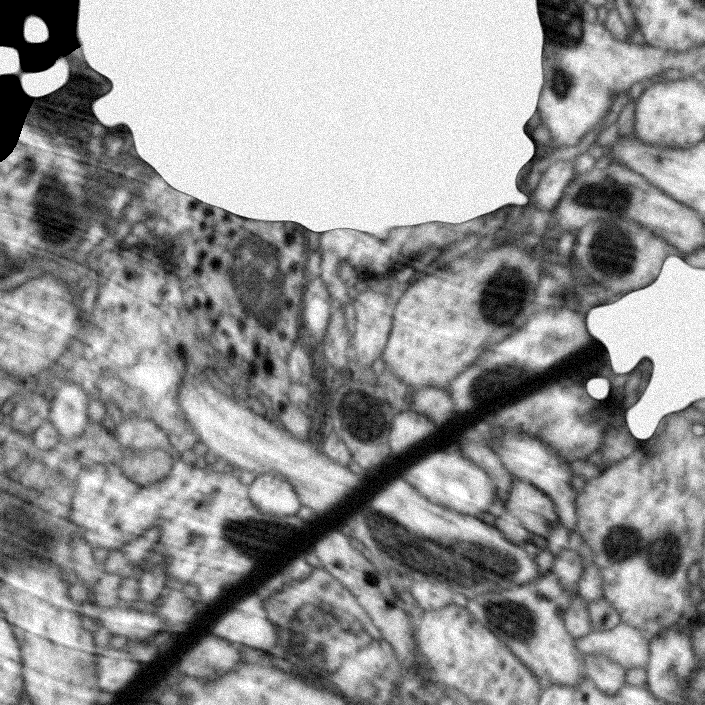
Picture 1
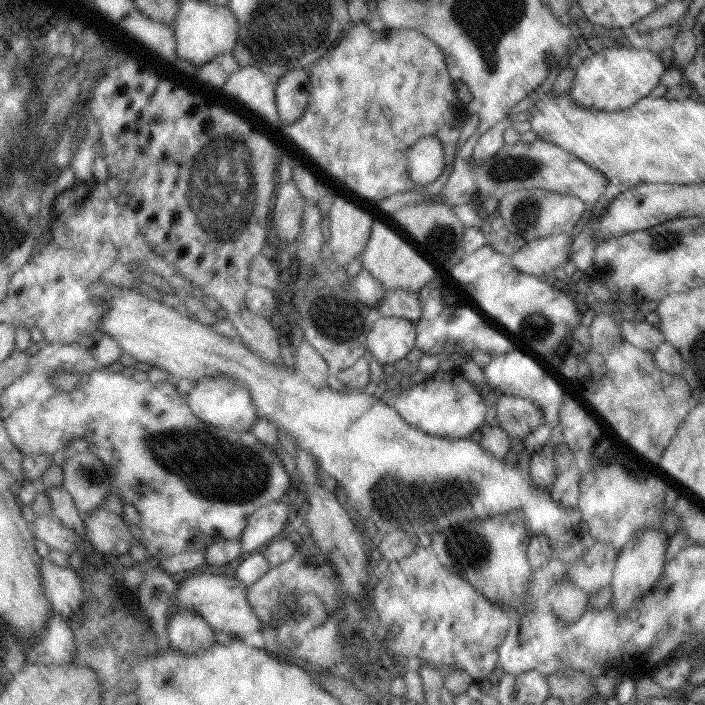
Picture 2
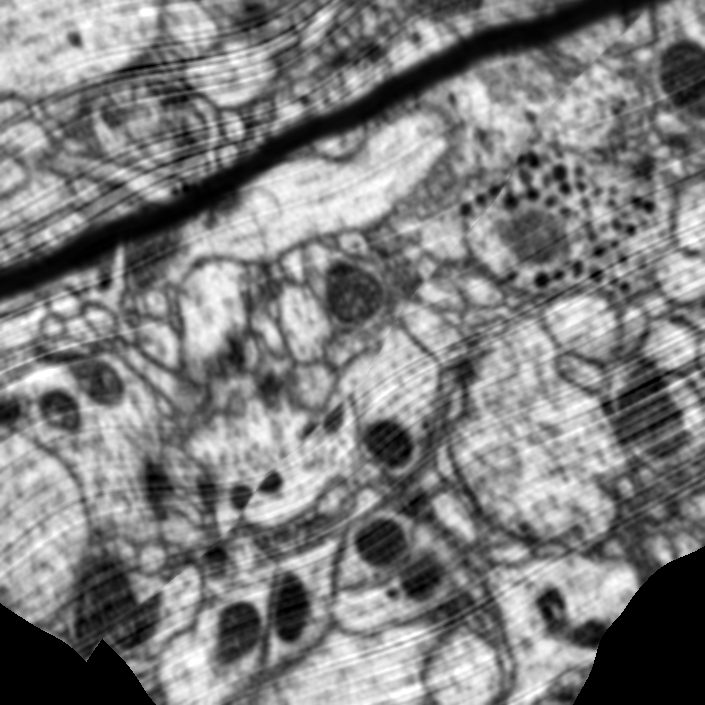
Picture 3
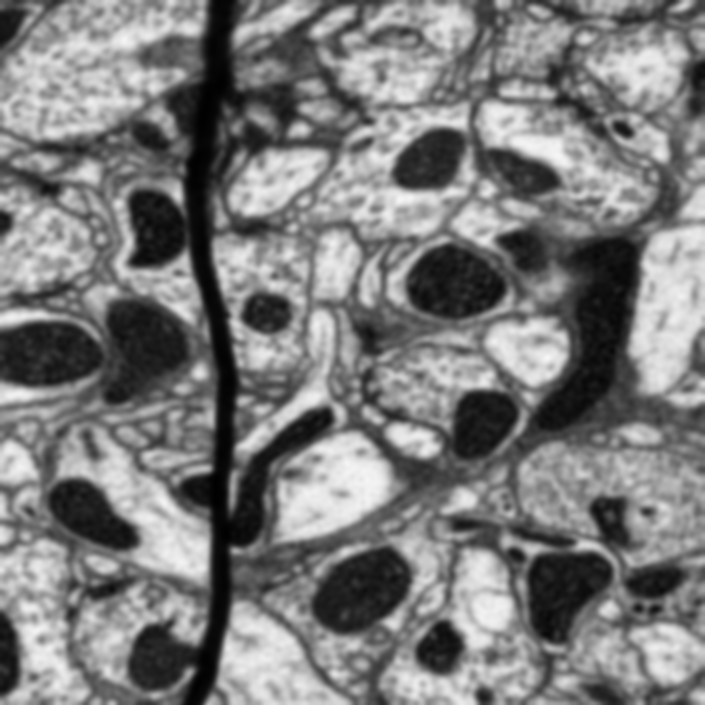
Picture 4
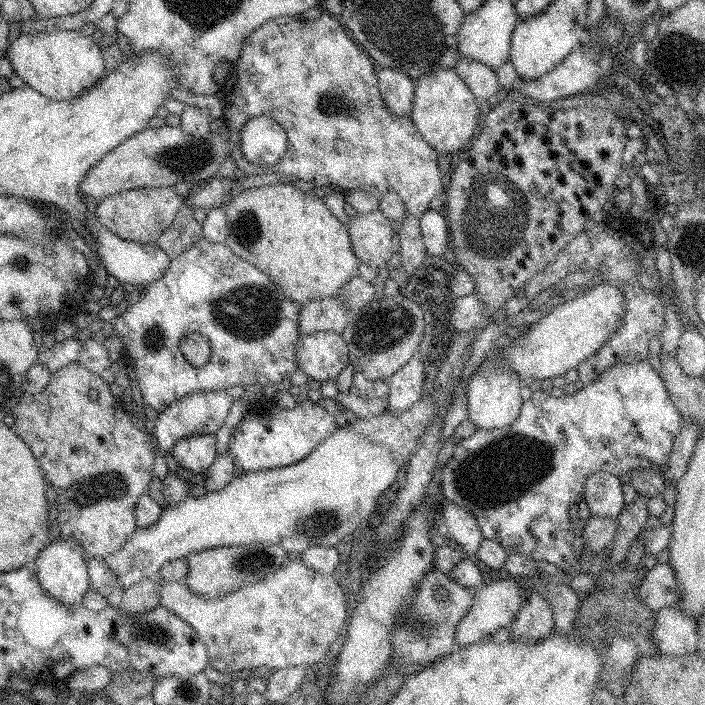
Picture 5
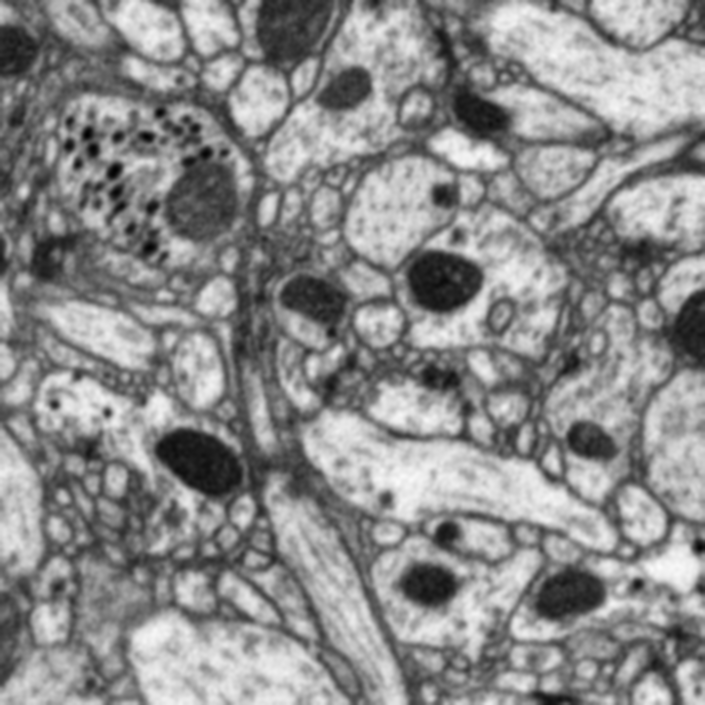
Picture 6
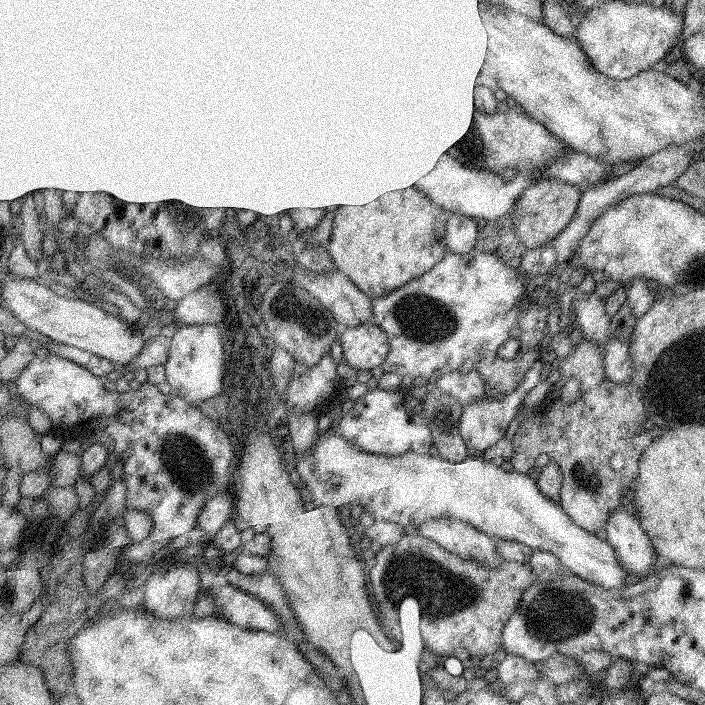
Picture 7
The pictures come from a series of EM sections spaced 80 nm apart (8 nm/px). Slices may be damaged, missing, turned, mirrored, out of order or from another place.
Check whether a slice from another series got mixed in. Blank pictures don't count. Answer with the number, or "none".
4

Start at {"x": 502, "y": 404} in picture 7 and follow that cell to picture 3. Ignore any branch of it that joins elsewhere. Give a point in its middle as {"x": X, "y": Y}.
{"x": 161, "y": 342}

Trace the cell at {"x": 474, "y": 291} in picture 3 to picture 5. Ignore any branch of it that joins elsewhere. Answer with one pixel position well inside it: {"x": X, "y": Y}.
{"x": 435, "y": 230}

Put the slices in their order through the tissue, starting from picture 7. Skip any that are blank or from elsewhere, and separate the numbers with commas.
7, 6, 5, 2, 1, 3

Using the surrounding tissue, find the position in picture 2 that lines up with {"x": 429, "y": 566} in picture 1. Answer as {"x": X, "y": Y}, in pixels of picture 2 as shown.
{"x": 408, "y": 511}

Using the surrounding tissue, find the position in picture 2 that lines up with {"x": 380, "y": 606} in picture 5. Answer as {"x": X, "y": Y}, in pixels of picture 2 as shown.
{"x": 338, "y": 598}

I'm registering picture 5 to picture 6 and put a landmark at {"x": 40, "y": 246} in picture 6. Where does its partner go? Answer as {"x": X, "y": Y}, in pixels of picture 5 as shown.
{"x": 638, "y": 228}

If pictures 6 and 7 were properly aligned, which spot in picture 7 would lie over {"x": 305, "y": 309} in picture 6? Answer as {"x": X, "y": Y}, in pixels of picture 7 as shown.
{"x": 293, "y": 325}

